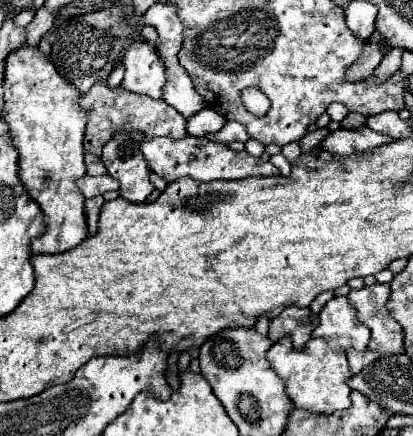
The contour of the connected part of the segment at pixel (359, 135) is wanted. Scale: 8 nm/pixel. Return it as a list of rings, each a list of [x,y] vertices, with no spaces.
[[[360,127],[360,129],[336,129],[332,133],[328,133],[328,137],[322,141],[320,149],[332,153],[332,155],[340,155],[340,157],[348,157],[348,155],[358,155],[364,151],[370,151],[374,147],[392,143],[394,139],[388,135],[380,135],[368,127]]]

